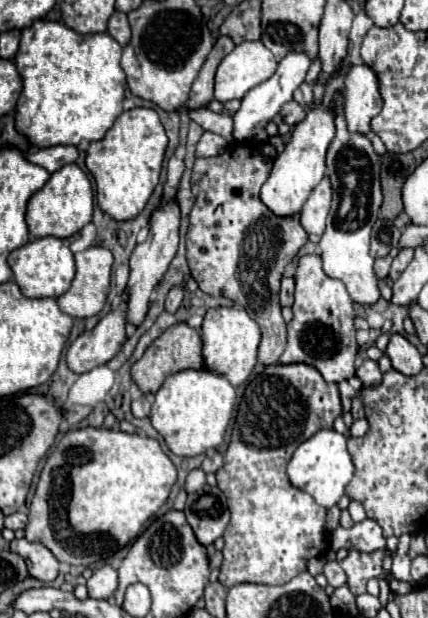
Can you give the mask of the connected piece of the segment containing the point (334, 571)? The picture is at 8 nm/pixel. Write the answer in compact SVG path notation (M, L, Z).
M327 561L323 567L323 575L327 577L327 583L331 587L341 587L347 581L347 577L345 577L345 573L337 561Z

